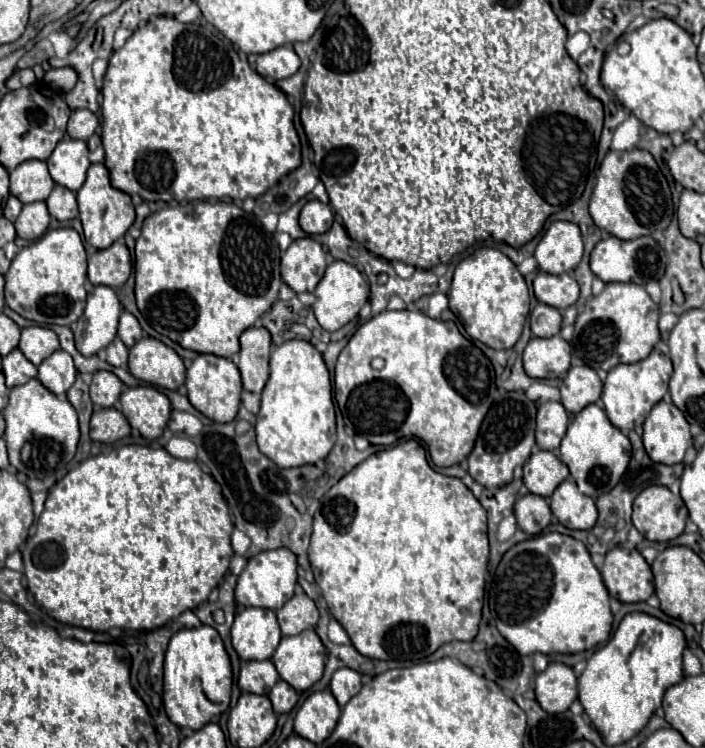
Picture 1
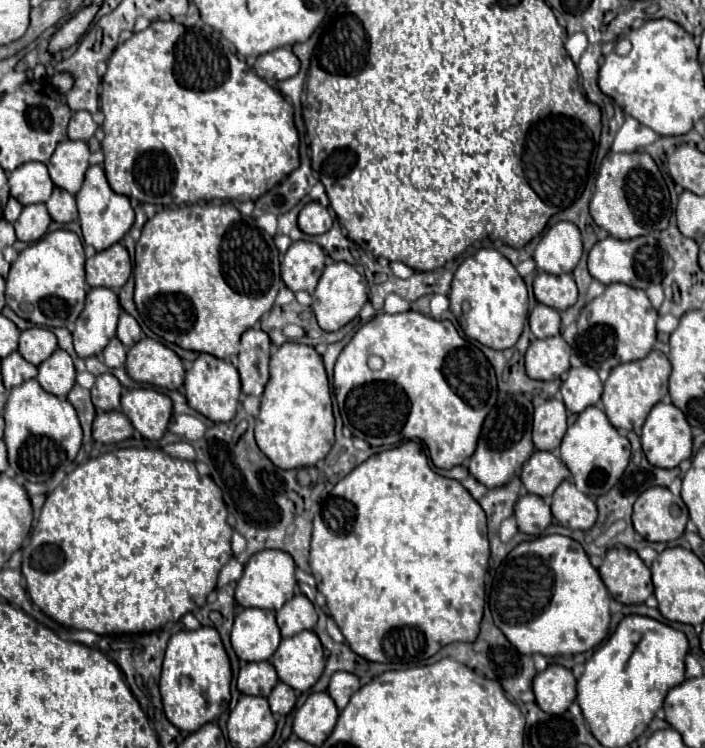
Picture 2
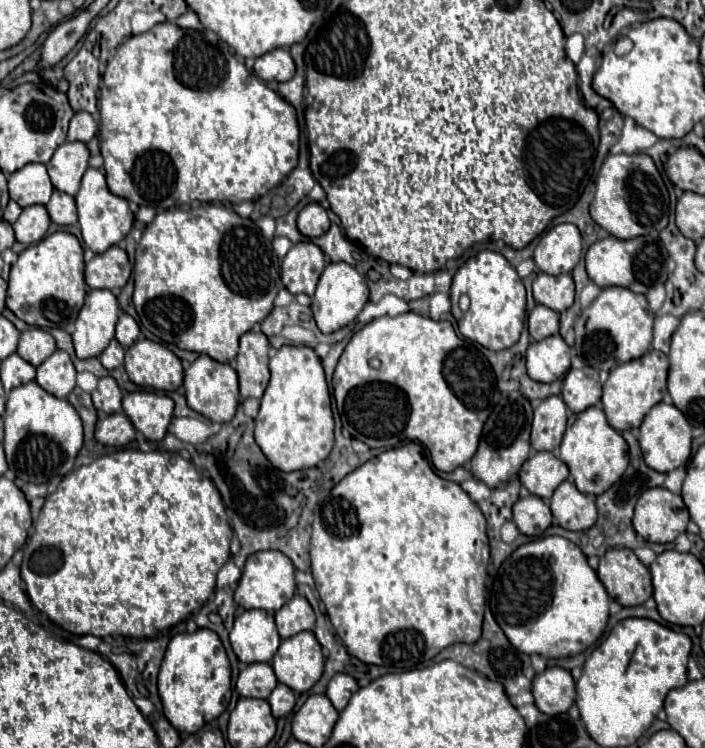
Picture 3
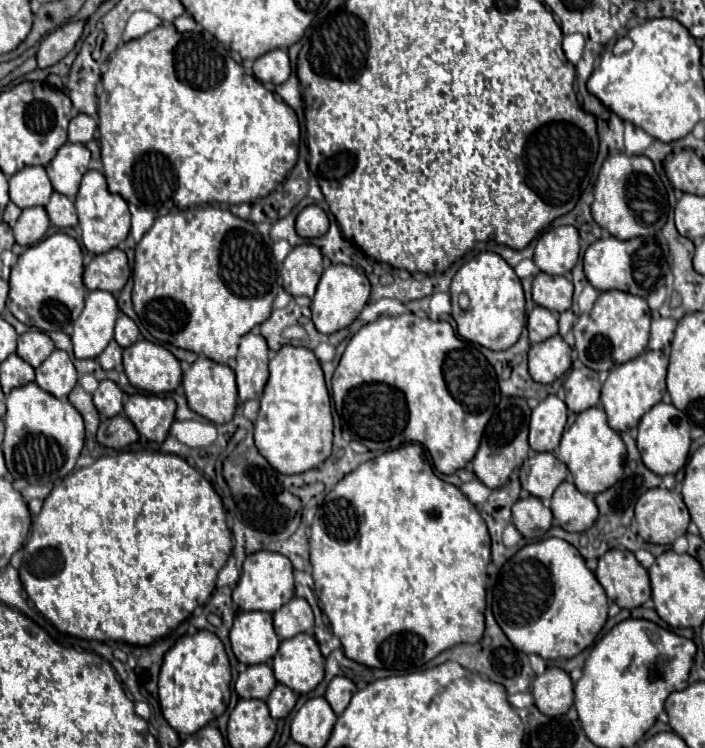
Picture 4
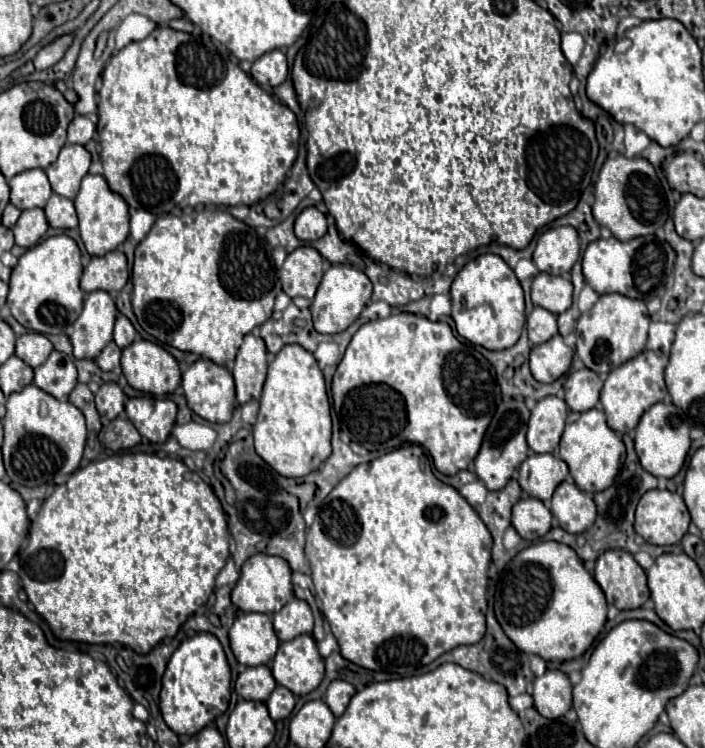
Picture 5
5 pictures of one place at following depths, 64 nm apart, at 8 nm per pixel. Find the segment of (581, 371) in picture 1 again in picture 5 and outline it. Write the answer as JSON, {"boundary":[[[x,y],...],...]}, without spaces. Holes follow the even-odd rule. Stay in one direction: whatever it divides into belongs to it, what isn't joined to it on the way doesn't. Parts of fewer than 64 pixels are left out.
{"boundary":[[[588,368],[568,374],[564,382],[566,404],[572,412],[586,412],[590,408],[596,408],[600,400],[600,390],[602,390],[602,380],[598,378],[596,372]]]}

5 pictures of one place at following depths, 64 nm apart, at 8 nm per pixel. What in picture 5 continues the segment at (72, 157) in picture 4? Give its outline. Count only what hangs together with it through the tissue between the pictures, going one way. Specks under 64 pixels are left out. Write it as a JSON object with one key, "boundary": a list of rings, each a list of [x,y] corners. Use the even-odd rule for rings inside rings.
{"boundary":[[[66,144],[58,160],[46,168],[46,176],[52,184],[52,190],[70,200],[76,198],[80,180],[88,174],[90,168],[90,152],[80,144]]]}

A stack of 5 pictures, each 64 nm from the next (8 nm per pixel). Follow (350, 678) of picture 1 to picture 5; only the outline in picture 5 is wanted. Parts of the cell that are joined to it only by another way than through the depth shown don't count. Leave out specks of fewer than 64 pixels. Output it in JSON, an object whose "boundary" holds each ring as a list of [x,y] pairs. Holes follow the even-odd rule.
{"boundary":[[[334,680],[330,682],[326,694],[324,694],[324,702],[328,704],[328,708],[334,712],[334,716],[342,716],[342,712],[346,710],[350,698],[354,696],[354,686],[346,680]]]}

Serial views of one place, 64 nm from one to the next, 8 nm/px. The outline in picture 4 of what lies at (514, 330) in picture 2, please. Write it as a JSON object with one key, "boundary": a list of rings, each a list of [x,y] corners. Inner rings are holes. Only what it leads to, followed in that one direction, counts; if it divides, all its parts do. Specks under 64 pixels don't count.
{"boundary":[[[482,252],[466,262],[452,278],[450,286],[452,318],[456,320],[458,334],[490,350],[506,350],[516,344],[526,326],[524,290],[512,266],[496,252]],[[458,294],[459,306],[458,306]],[[462,294],[468,294],[469,298]],[[470,303],[470,308],[469,308]],[[461,307],[461,308],[460,308]]]}

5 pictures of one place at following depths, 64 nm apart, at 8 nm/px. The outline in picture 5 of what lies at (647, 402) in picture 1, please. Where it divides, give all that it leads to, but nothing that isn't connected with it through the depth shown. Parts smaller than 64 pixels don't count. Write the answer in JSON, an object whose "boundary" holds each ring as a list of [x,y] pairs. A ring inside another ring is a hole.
{"boundary":[[[644,350],[638,356],[634,356],[632,360],[628,360],[626,364],[610,370],[610,374],[604,382],[602,394],[600,394],[600,402],[602,402],[602,408],[606,412],[608,426],[612,430],[616,430],[616,432],[634,430],[640,416],[646,412],[646,408],[664,400],[664,396],[666,396],[664,368],[666,368],[666,364],[668,364],[668,358],[662,352]]]}

